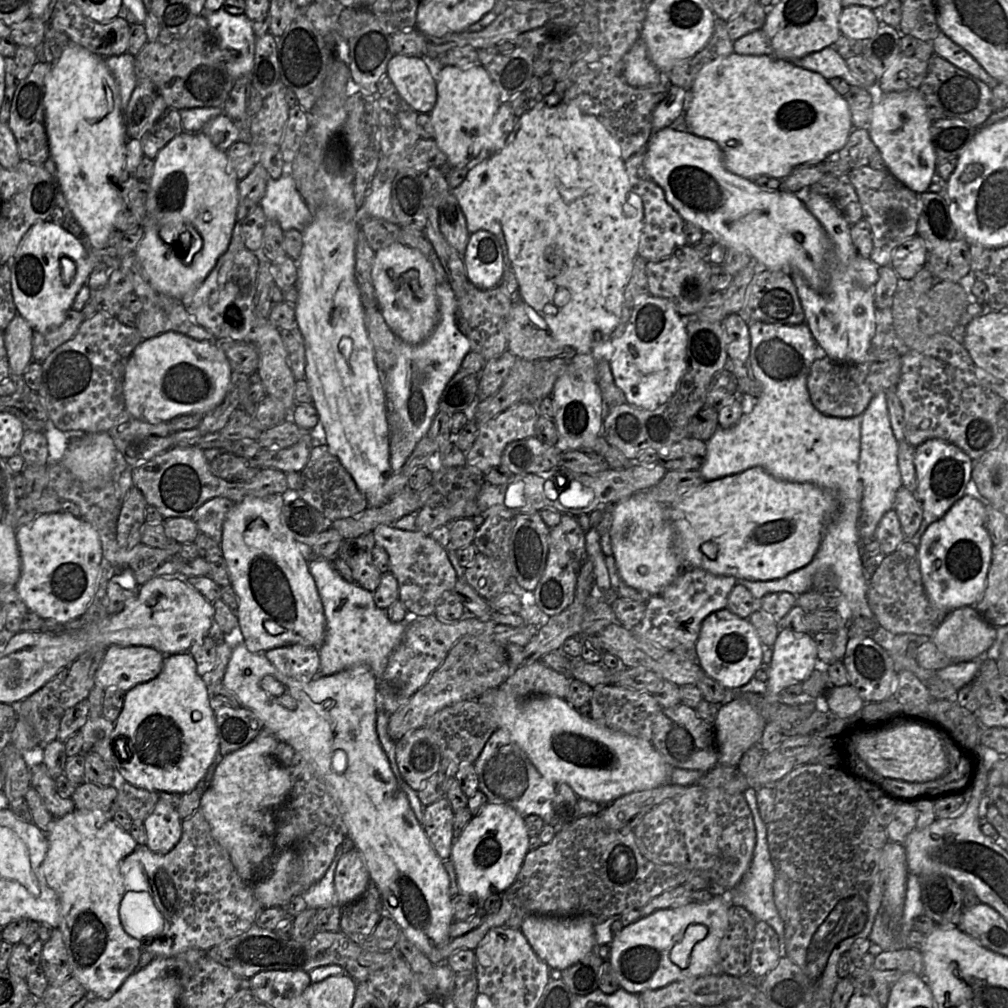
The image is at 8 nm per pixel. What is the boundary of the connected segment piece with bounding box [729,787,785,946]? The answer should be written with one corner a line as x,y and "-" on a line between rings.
749,787
743,794
753,815
756,830
756,845
752,860
747,872
740,882
729,891
729,902
732,905
742,906
747,909
756,921
763,921
774,929
780,937
783,946
785,939
785,922
776,909
773,897
773,883
776,876
776,869
771,859
767,841
767,824
762,820
756,799
757,790

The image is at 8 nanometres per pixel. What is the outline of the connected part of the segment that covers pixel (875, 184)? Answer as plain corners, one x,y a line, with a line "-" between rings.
868,165
850,170
847,179
859,197
862,219
867,221
872,231
873,248
870,259
879,267
890,265
896,247
917,235
920,215
919,194
898,181
889,171
875,170

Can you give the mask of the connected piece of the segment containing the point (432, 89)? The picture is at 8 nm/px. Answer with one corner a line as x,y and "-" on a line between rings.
395,54
387,65
394,91
418,113
430,113
437,100
436,69
421,56

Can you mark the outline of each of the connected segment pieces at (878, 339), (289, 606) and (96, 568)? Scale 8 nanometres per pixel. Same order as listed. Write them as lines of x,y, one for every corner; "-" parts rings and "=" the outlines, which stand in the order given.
892,317
892,328
888,330
888,332
881,332
880,331
880,326
876,325
876,333
875,336
873,337
871,341
871,346
868,350
867,356
865,360
861,363
851,363
851,364
846,364
846,363
841,363
834,361
830,359
828,356
823,355
819,356
811,365
808,379
807,379
807,388
808,392
810,395
810,399
813,403
813,405
822,411
825,414
831,415
831,416
836,416
836,417
850,417
850,416
855,416
855,415
861,415
866,408
867,404
870,402
870,400
880,391
886,391
888,390
891,386
897,386
897,383
899,381
900,375
901,375
901,357
902,357
902,352
900,349
896,347
892,347
893,345
897,344
897,338
895,336
894,330
893,330
893,317
=
273,494
265,497
248,496
241,502
235,503
227,514
223,524
223,534
220,547
225,558
230,574
231,585
238,596
238,616
240,627
240,643
243,643
252,653
265,653
271,649
280,648
293,644
301,644
318,648
324,641
326,633
326,619
323,604
317,591
313,576
309,570
309,558
305,550
293,537
291,531
286,525
283,512
283,497
281,494
=
54,512
21,525
16,541
21,572
15,589
28,610
63,624
82,616
96,593
103,560
98,531
81,517

